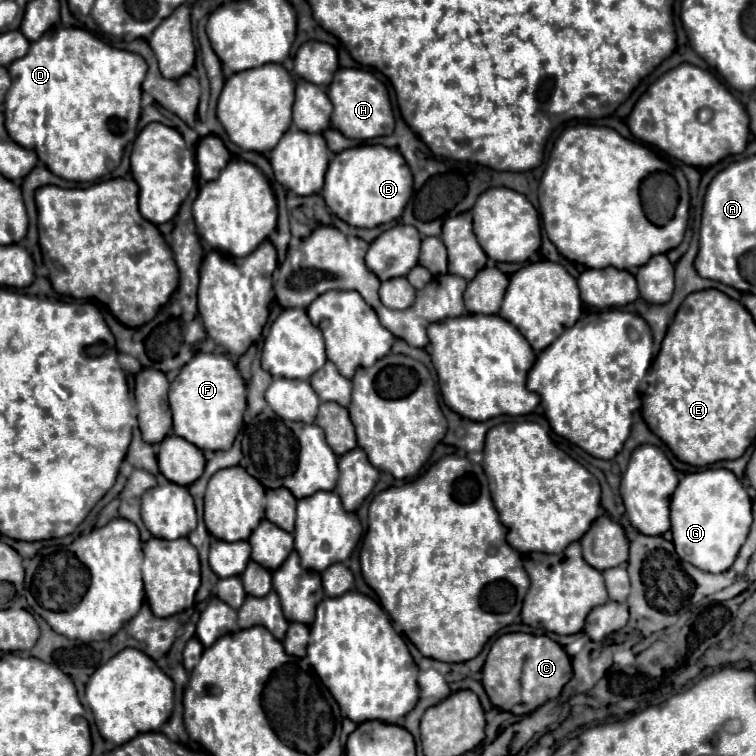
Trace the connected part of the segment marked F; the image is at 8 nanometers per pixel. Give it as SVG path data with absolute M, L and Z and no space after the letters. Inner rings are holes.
M198 352L170 382L170 410L176 436L196 444L200 450L228 450L242 428L242 416L246 410L246 384L226 354Z

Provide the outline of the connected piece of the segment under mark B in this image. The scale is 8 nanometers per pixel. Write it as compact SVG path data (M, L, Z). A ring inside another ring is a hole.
M356 146L334 156L320 194L332 214L346 224L354 228L376 228L402 216L404 204L412 196L412 172L396 148Z

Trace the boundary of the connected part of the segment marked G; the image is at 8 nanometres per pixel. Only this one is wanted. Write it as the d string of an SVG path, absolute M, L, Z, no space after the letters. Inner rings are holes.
M704 470L686 474L680 480L672 496L670 518L676 554L704 572L720 574L734 564L738 550L746 542L752 524L752 504L748 492L730 470Z

